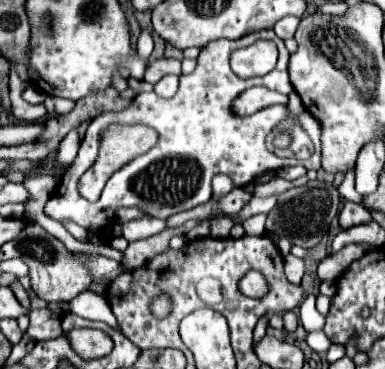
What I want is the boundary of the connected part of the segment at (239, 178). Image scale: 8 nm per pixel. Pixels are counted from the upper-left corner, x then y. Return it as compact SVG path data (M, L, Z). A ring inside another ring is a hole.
M264 29L258 33L252 33L248 37L242 37L238 41L212 41L208 47L204 47L198 55L196 69L190 75L180 77L180 89L172 99L162 99L156 93L140 93L132 99L132 103L124 111L106 111L96 115L86 135L80 143L80 151L70 165L68 171L60 177L60 183L52 197L48 199L44 213L56 221L62 219L74 219L80 227L88 227L88 231L98 233L106 225L112 223L116 207L138 207L142 213L148 213L158 219L168 219L174 213L194 209L212 197L212 177L218 173L230 175L232 183L236 187L246 187L248 183L256 181L258 175L266 171L278 171L280 167L294 165L294 159L278 159L274 153L270 153L264 145L266 135L272 131L272 127L286 117L284 105L270 105L260 111L256 111L250 117L236 117L230 111L230 103L248 87L254 85L266 85L268 89L276 89L280 93L290 93L292 83L288 79L288 49L284 47L284 41L272 31ZM258 39L272 39L278 45L280 59L276 67L264 75L264 77L252 77L252 79L240 79L230 69L230 55L234 49L252 45ZM112 123L144 123L148 127L154 127L160 133L160 141L154 149L150 149L146 155L136 157L128 165L124 165L120 171L116 171L102 195L100 203L86 201L76 191L76 173L80 177L92 167L98 155L98 139L104 127Z

